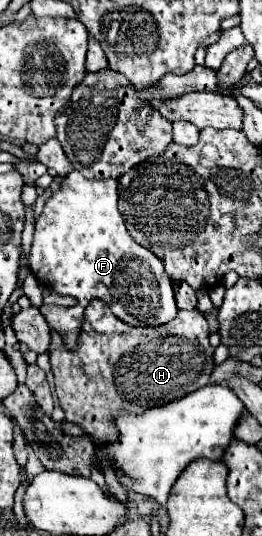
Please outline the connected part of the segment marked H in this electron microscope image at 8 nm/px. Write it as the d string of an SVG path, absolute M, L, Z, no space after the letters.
M93 300L85 310L83 332L79 336L79 348L69 352L65 344L59 350L51 352L51 368L55 376L55 390L65 410L65 420L77 424L85 434L97 442L115 440L117 430L113 418L117 414L141 414L151 406L161 406L171 400L179 400L189 392L195 392L209 384L213 370L213 348L209 344L209 324L205 316L195 310L179 310L177 318L169 324L155 328L135 328L119 318L115 318L109 306L101 300Z

